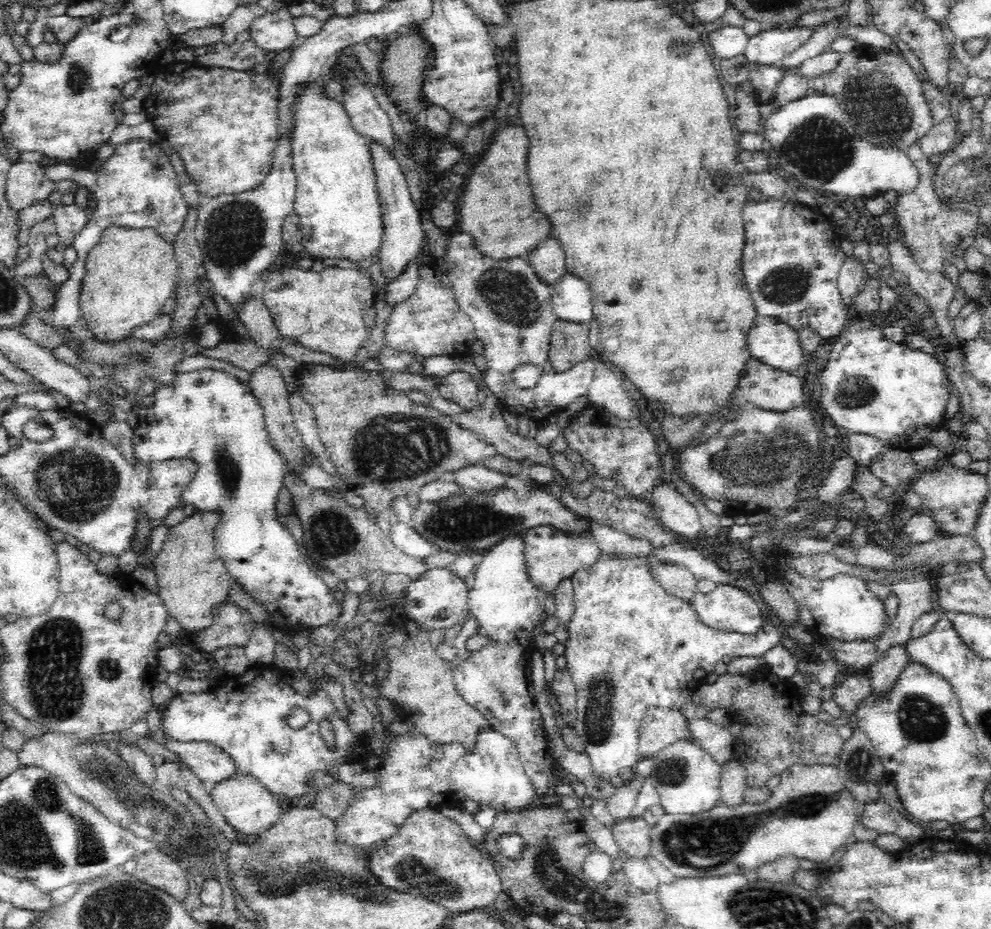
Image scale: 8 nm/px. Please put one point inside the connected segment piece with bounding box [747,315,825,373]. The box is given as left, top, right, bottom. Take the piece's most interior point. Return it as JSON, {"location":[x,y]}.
{"location":[772,342]}

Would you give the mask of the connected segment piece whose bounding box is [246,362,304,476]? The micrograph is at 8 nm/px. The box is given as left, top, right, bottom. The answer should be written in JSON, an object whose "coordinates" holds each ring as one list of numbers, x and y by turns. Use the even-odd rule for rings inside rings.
{"coordinates":[[266,362,260,363,256,365,256,368,252,371,252,378,250,378,246,385,248,391,258,399,260,407,264,409,266,429,268,429,268,433,270,433,270,437,272,437,272,443,274,443,274,445,282,451,282,455,288,459,288,463,290,463,290,473,299,476,304,444,301,441,301,436,295,425,291,404,288,404,290,394,288,394,288,390,286,390,286,382,284,382,282,371,278,370,274,364,266,364]]}

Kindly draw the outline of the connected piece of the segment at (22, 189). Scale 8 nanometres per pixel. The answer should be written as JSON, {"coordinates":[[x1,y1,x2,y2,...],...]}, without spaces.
{"coordinates":[[12,162,6,183,8,203,11,204,11,208,19,212,28,206,32,206,32,204,38,204,48,199,48,196,55,191,54,184,56,184,56,181,48,178,46,169,42,167,42,164,37,162]]}

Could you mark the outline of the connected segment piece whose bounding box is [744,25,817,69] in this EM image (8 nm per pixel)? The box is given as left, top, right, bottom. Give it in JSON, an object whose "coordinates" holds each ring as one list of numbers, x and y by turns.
{"coordinates":[[794,27,791,29,766,29,749,38,748,44,744,50,744,56,748,61,760,64,776,65,779,69,779,62,784,58,786,53,792,52,808,42,812,32,816,32,816,27]]}

